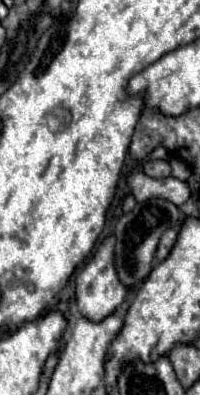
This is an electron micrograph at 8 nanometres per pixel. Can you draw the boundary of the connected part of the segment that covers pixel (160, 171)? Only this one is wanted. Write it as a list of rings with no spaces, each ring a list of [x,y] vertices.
[[[153,160],[143,166],[143,172],[151,178],[167,178],[171,174],[171,166],[165,160]]]

